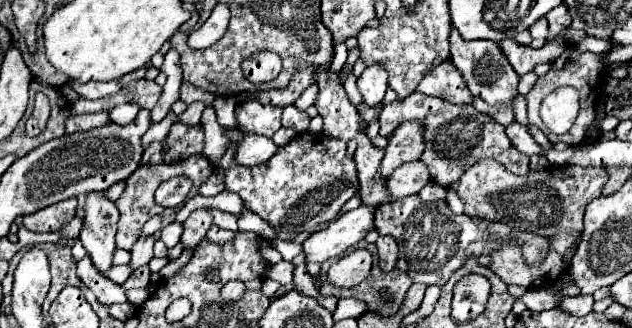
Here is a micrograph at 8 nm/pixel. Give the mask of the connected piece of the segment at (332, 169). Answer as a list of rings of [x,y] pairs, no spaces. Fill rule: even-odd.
[[[302,132],[294,136],[294,142],[286,144],[270,162],[262,166],[246,168],[238,166],[234,154],[236,142],[230,142],[222,154],[218,166],[224,170],[224,182],[230,192],[236,192],[248,210],[268,220],[280,240],[292,240],[300,232],[314,232],[320,224],[338,216],[340,208],[358,192],[358,176],[354,160],[346,156],[346,142],[334,142],[324,134]],[[346,164],[346,172],[344,172]]]

